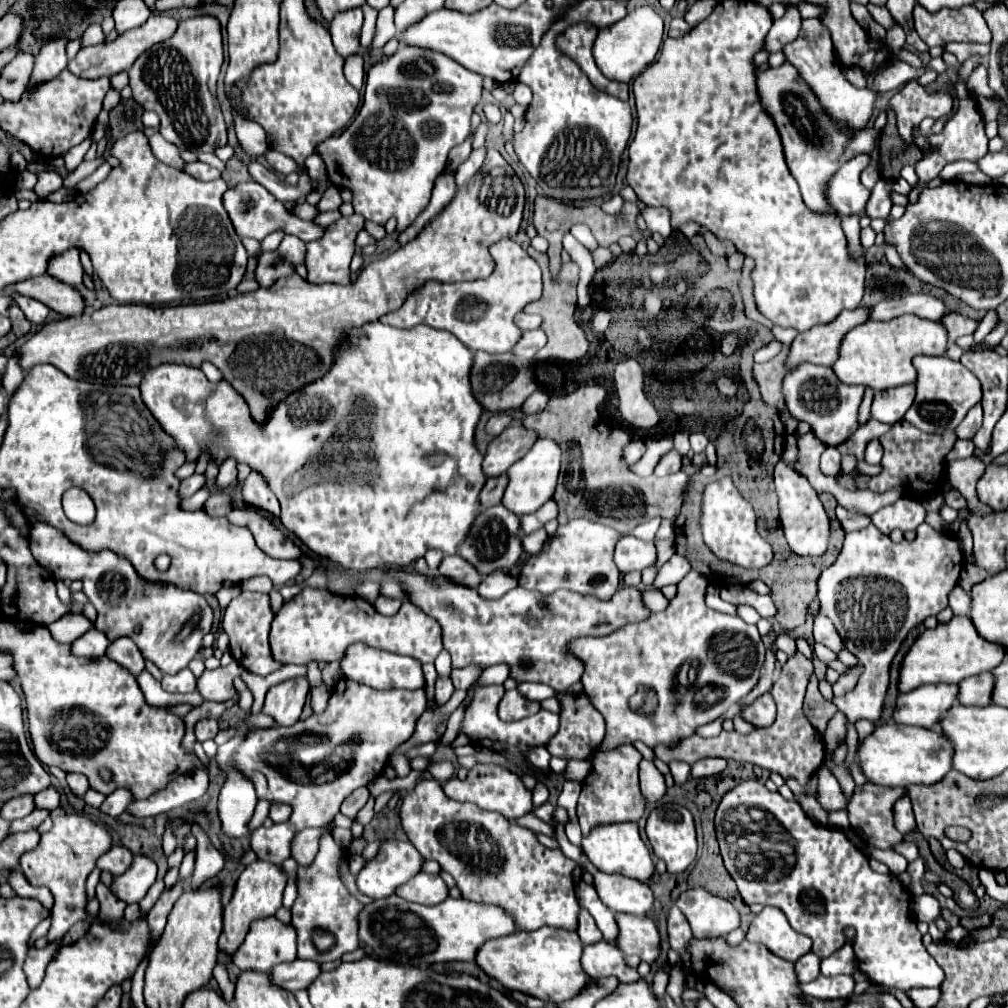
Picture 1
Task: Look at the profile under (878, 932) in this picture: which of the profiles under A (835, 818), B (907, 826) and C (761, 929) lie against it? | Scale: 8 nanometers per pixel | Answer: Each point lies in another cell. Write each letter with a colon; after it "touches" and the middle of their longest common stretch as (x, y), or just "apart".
A: touches (838, 829)
B: apart
C: touches (791, 925)

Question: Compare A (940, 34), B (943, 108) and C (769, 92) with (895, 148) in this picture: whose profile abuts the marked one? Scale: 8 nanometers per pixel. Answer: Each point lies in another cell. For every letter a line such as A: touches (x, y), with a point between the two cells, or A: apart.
A: apart
B: touches (897, 129)
C: touches (879, 149)

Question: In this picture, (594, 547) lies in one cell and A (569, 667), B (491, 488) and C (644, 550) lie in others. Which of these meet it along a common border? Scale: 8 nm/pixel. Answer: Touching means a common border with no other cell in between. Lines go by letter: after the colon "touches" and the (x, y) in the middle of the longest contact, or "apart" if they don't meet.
A: touches (561, 589)
B: apart
C: touches (614, 562)

